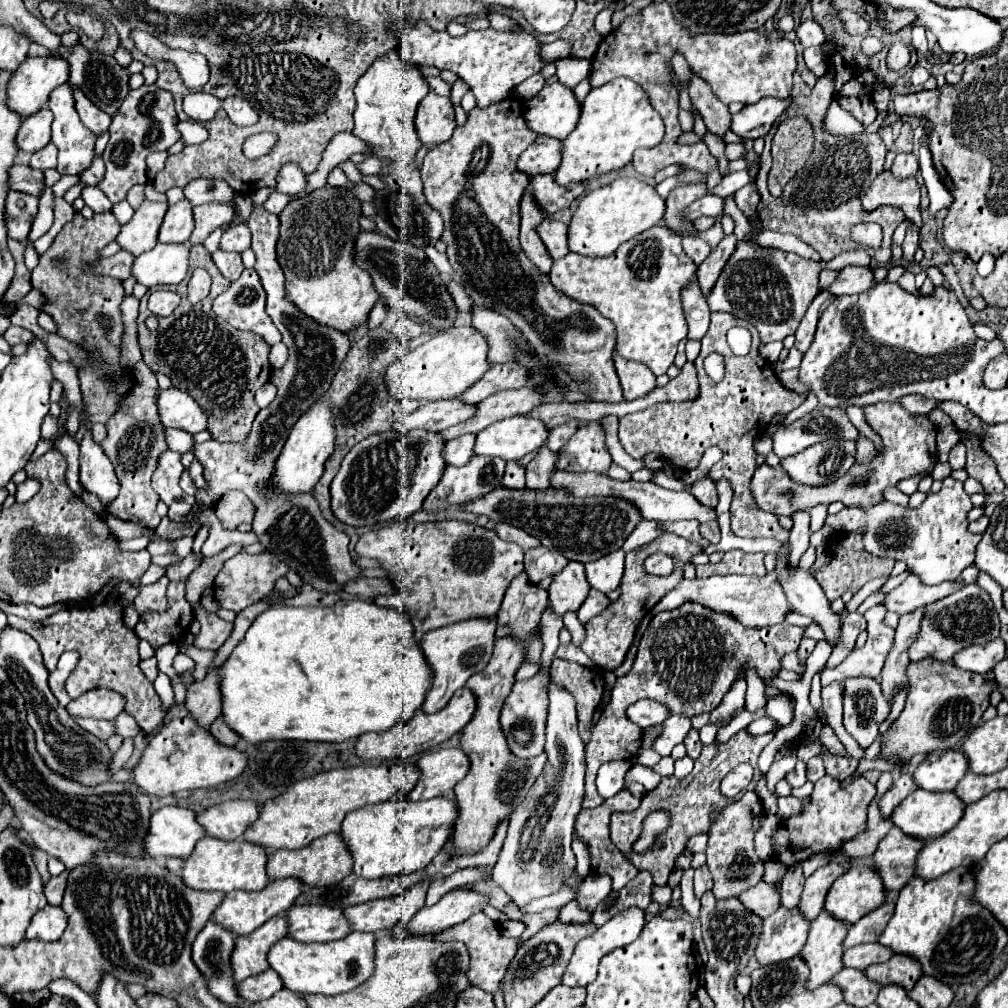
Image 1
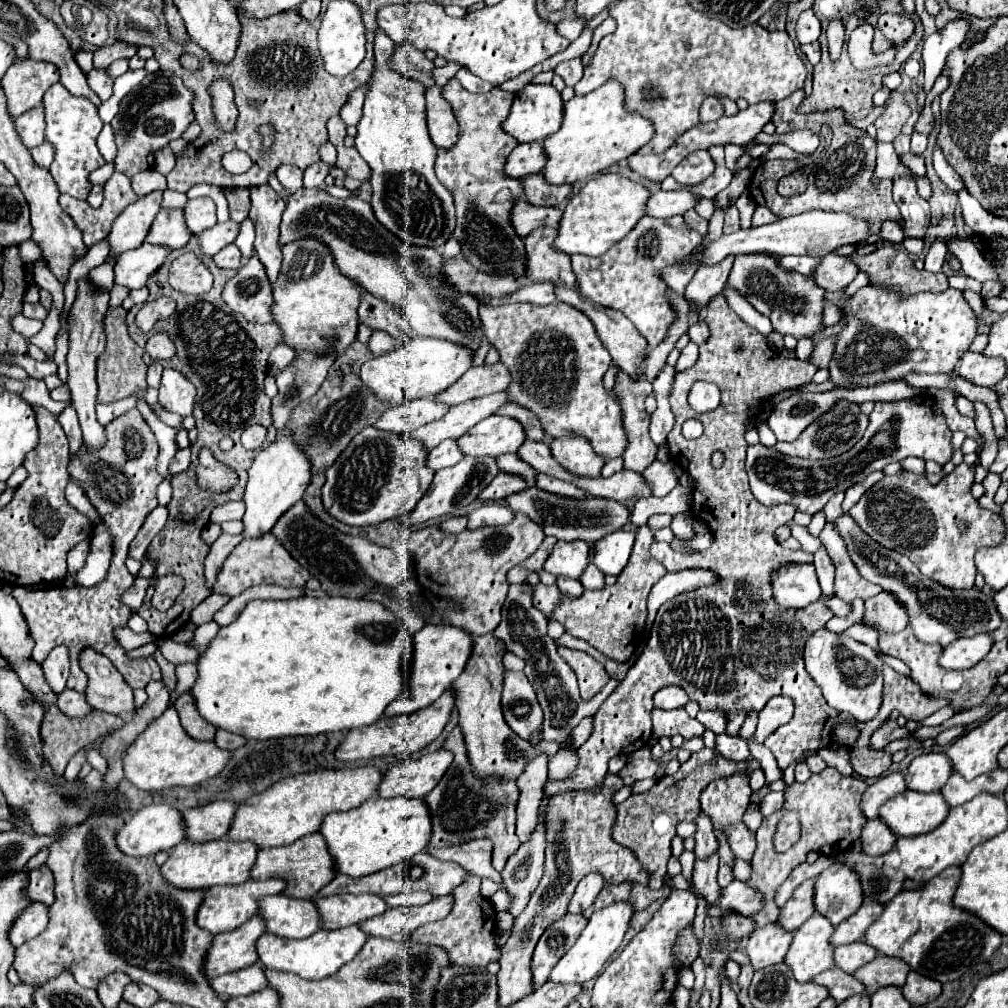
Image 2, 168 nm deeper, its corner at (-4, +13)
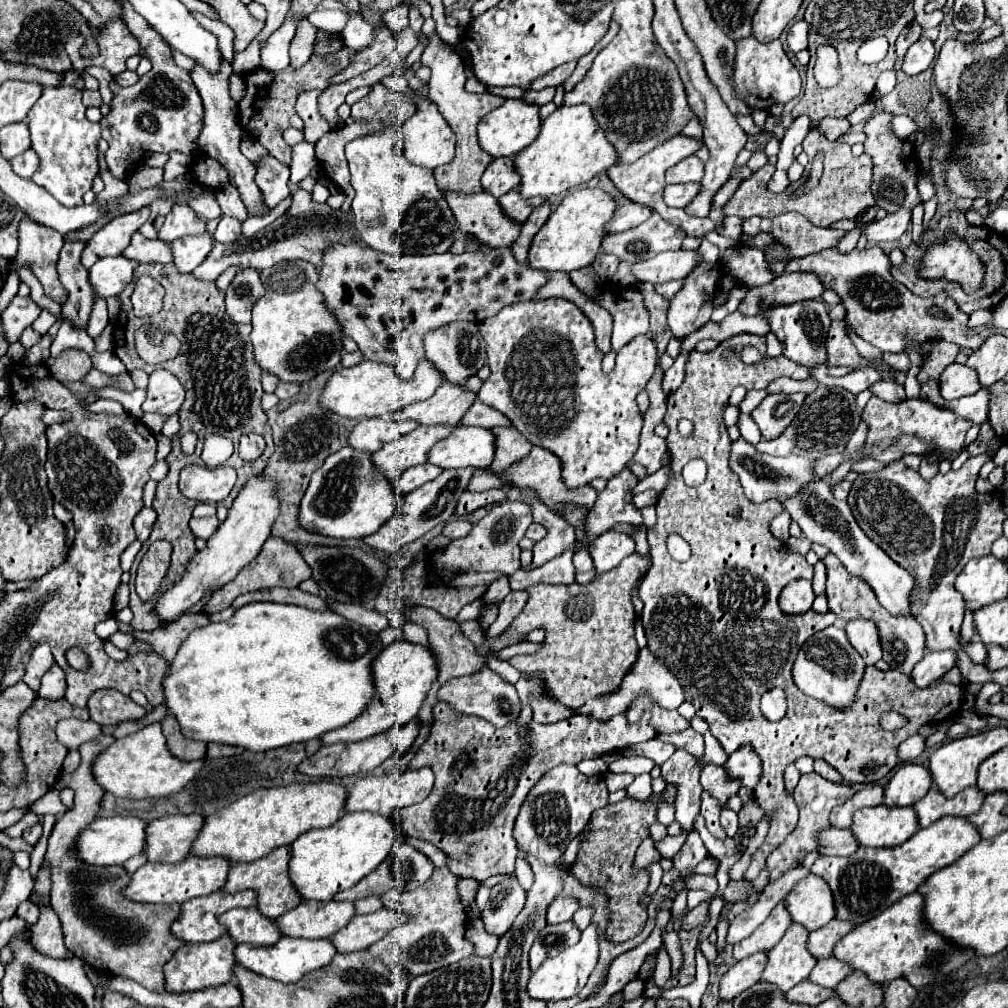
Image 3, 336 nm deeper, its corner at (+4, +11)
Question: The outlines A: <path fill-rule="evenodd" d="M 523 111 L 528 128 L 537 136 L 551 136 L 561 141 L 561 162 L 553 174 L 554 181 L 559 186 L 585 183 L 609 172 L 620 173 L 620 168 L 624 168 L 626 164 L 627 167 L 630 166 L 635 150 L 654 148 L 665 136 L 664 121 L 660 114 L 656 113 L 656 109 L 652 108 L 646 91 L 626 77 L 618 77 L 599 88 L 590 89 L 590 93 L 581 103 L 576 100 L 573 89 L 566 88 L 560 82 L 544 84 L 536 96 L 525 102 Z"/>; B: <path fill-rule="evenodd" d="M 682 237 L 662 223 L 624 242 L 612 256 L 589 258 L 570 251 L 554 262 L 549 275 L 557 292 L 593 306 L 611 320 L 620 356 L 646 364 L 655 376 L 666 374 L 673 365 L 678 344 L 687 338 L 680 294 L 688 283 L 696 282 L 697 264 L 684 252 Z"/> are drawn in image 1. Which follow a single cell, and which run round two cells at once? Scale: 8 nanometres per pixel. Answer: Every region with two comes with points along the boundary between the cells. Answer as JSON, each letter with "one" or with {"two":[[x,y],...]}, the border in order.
{"A":{"two":[[581,103],[579,105],[579,118],[575,126],[567,136],[560,140]]},"B":"one"}

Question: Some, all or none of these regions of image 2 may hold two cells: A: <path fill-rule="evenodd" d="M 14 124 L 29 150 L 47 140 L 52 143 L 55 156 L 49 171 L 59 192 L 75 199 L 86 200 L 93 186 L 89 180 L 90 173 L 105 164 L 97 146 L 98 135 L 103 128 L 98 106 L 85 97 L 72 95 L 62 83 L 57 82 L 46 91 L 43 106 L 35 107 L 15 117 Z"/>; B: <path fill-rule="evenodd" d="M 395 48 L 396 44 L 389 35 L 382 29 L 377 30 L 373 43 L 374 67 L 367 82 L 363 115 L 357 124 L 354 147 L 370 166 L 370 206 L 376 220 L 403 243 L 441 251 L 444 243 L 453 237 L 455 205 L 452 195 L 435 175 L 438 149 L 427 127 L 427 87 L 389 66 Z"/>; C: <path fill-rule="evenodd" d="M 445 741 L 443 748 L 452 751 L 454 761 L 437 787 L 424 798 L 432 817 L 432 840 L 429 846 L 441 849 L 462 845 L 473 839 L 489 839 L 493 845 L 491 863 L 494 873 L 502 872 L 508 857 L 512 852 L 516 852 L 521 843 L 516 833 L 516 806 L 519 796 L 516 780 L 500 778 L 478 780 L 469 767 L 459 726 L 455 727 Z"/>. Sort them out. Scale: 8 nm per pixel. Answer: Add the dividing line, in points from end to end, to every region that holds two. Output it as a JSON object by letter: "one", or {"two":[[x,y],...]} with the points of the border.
{"A":{"two":[[44,106],[44,134],[46,140]]},"B":"one","C":"one"}

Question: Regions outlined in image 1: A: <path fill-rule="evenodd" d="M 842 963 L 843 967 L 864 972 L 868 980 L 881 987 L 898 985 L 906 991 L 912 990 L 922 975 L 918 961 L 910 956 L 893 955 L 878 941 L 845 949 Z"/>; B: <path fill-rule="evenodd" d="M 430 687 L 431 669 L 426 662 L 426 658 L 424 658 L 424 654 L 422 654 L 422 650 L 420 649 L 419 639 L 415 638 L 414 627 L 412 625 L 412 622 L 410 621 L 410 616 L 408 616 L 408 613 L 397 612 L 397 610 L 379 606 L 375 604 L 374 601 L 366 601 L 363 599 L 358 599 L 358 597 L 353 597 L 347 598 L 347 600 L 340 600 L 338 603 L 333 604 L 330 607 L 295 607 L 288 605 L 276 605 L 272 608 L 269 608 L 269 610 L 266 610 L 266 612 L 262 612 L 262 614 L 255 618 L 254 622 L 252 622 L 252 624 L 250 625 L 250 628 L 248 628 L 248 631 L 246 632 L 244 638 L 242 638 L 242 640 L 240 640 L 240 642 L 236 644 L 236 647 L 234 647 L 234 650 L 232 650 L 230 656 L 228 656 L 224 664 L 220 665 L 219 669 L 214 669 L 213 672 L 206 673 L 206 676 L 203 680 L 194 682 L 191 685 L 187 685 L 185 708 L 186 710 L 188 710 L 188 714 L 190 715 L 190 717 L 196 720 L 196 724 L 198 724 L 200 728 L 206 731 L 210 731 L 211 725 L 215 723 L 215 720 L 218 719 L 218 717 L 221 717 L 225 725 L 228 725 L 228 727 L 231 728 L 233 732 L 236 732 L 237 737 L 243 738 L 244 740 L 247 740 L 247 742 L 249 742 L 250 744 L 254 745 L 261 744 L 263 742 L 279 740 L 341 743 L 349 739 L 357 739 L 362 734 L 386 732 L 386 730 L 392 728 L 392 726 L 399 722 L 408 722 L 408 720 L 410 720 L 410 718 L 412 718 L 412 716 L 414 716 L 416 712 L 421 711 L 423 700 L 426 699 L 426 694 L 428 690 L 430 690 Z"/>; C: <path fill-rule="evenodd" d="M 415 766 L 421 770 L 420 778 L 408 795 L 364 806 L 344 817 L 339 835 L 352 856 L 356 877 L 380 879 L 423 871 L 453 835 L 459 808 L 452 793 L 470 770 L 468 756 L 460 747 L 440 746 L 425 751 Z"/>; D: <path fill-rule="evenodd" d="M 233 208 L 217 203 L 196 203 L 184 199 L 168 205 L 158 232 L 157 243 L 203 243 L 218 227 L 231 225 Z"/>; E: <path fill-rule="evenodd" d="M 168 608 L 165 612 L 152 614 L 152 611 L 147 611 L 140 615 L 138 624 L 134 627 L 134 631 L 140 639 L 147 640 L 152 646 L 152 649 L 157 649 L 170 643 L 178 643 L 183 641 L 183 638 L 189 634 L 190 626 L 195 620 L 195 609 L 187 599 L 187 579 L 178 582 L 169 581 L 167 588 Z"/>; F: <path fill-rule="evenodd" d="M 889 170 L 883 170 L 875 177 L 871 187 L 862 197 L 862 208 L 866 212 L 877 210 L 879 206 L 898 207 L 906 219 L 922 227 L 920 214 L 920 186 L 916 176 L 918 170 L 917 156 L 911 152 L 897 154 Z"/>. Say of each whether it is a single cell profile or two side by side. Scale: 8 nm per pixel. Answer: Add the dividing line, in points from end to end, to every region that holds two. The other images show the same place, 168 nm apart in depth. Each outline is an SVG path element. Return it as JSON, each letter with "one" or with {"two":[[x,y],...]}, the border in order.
{"A":{"two":[[893,955],[885,961],[871,964],[864,972]]},"B":{"two":[[217,669],[219,693],[221,695],[221,716]]},"C":{"two":[[451,796],[448,794],[438,795],[430,799],[417,801],[401,799]]},"D":{"two":[[194,204],[192,207],[193,228],[188,239],[189,243]]},"E":"one","F":{"two":[[891,169],[898,177],[913,177]]}}

